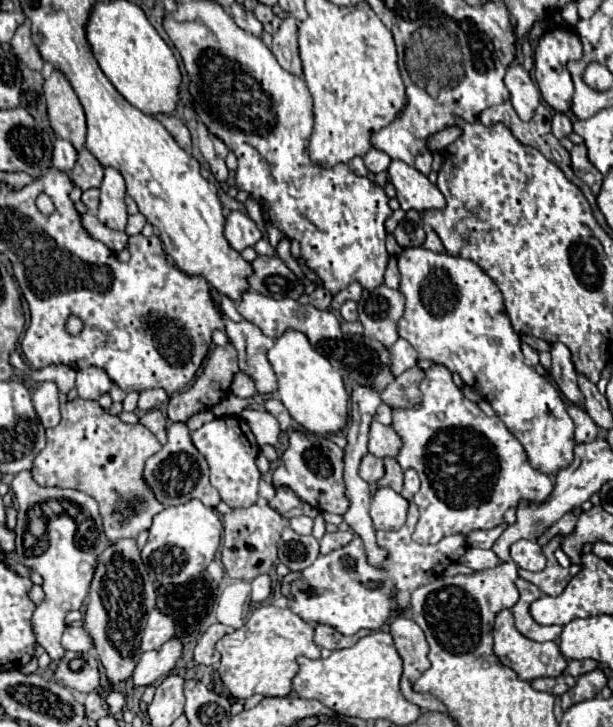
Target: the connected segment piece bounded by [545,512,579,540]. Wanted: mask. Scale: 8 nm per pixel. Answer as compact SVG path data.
M567 512L561 520L557 520L551 528L549 528L549 532L545 534L545 540L549 540L549 538L553 538L555 534L571 534L573 530L575 530L575 524L577 524L577 514L575 512Z

